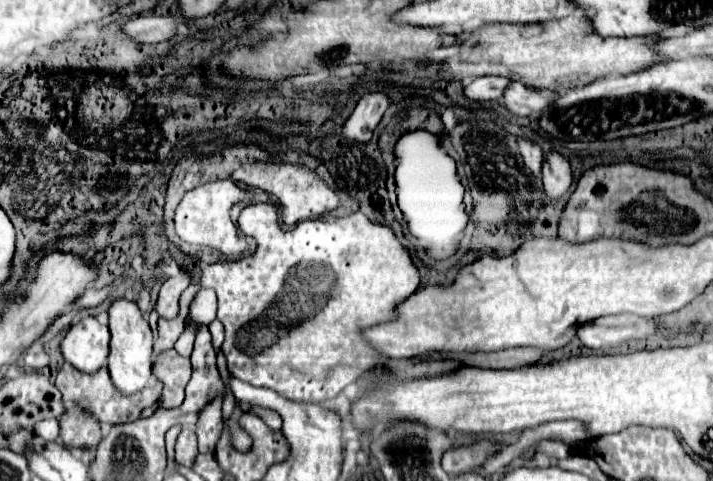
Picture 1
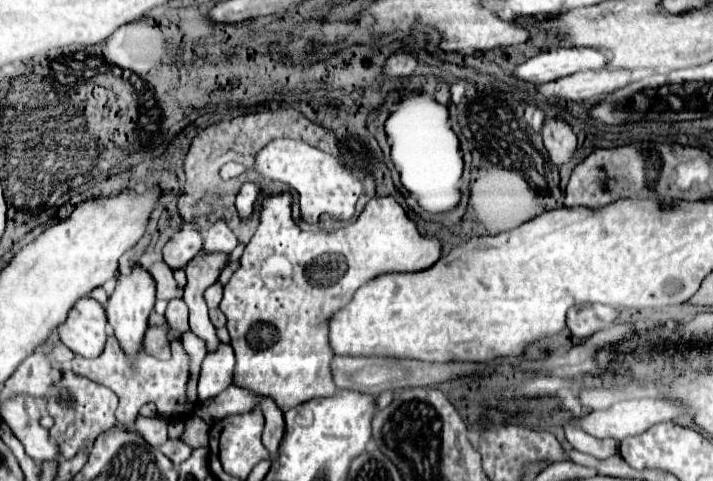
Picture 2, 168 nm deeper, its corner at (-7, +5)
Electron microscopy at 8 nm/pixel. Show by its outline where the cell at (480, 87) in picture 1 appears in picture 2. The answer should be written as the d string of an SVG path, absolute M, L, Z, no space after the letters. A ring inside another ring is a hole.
M551 47L525 63L517 65L513 75L531 83L549 83L583 69L605 69L609 55L593 47Z

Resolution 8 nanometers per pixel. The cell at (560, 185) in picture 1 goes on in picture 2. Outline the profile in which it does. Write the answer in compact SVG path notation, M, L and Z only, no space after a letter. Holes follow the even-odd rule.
M557 117L545 119L541 135L543 135L545 149L549 151L553 163L569 161L569 157L573 155L573 151L577 147L577 137L571 131L569 123L565 123L563 119L557 119Z

